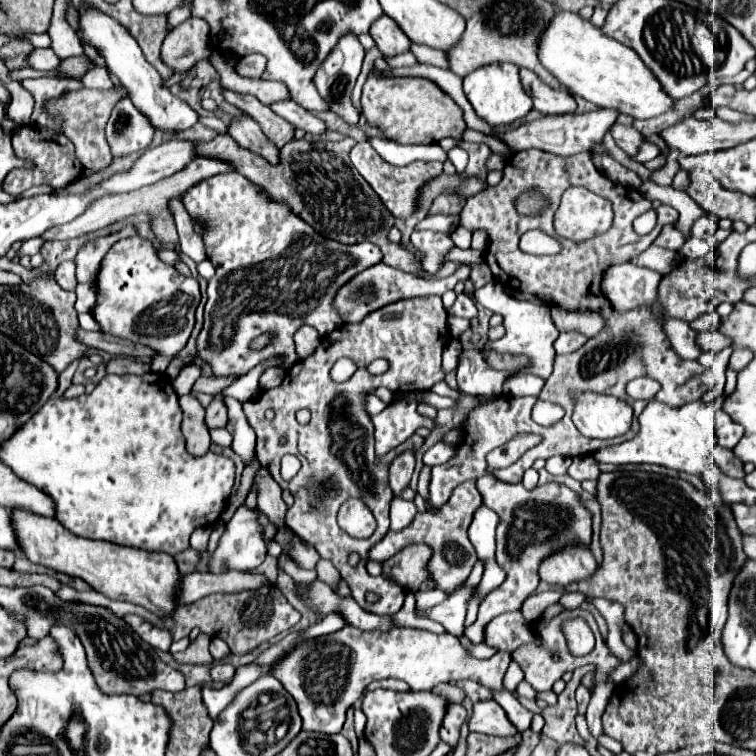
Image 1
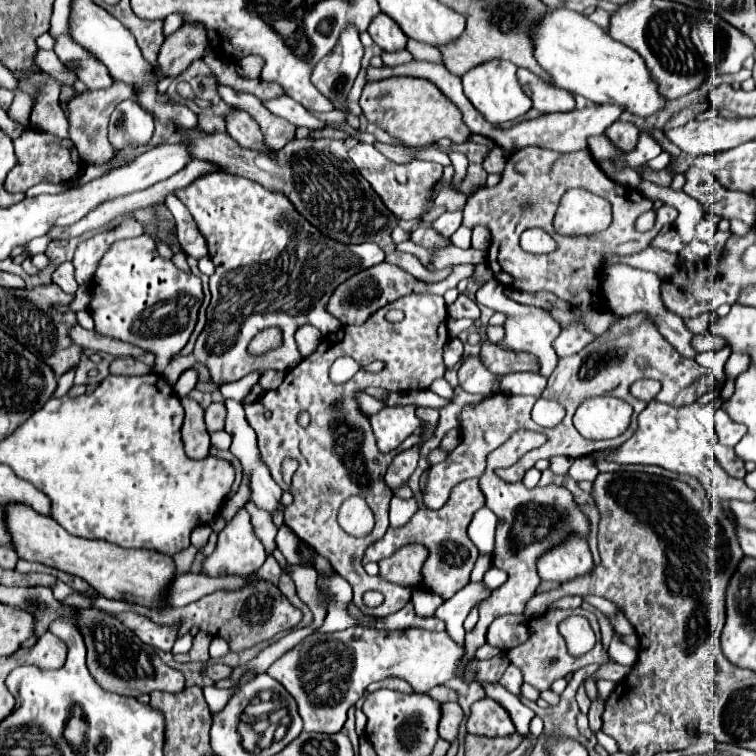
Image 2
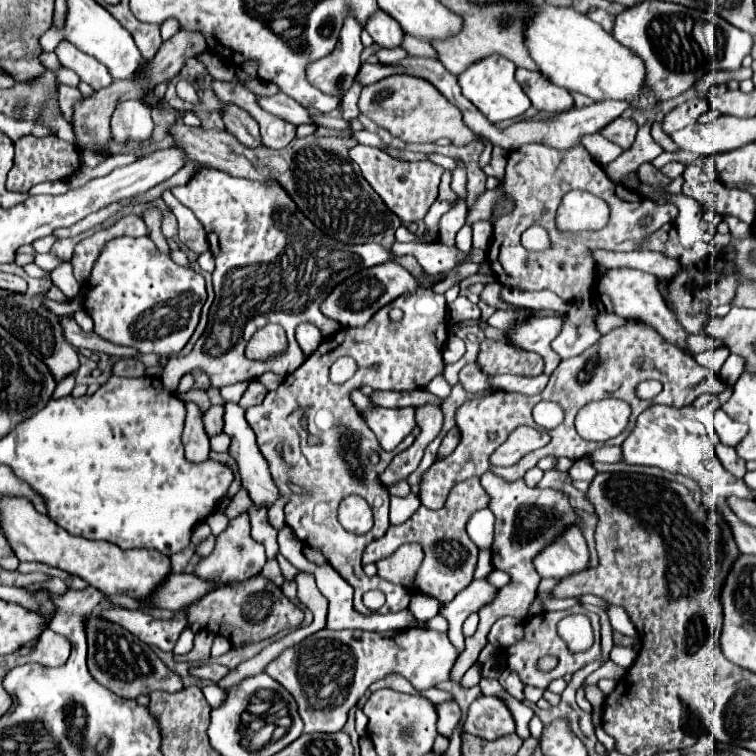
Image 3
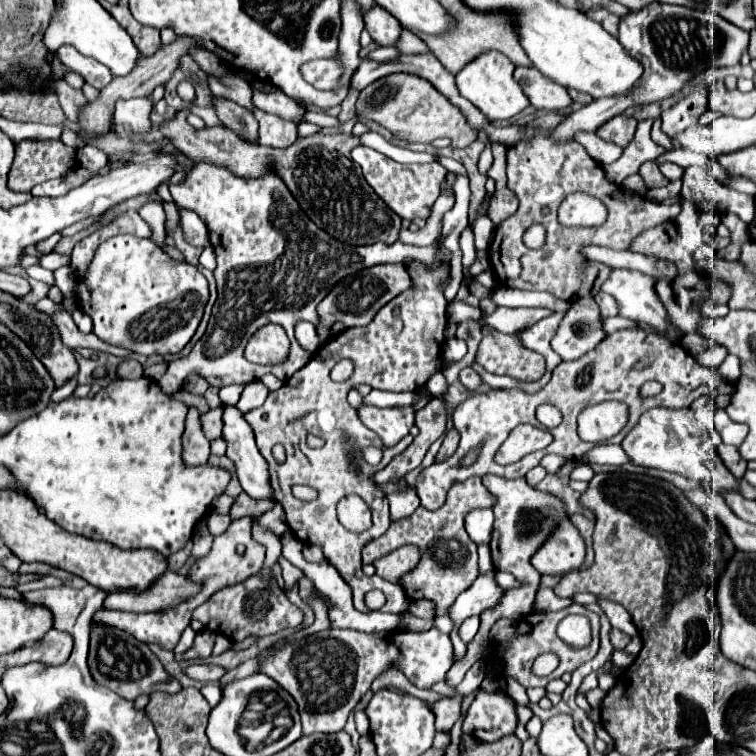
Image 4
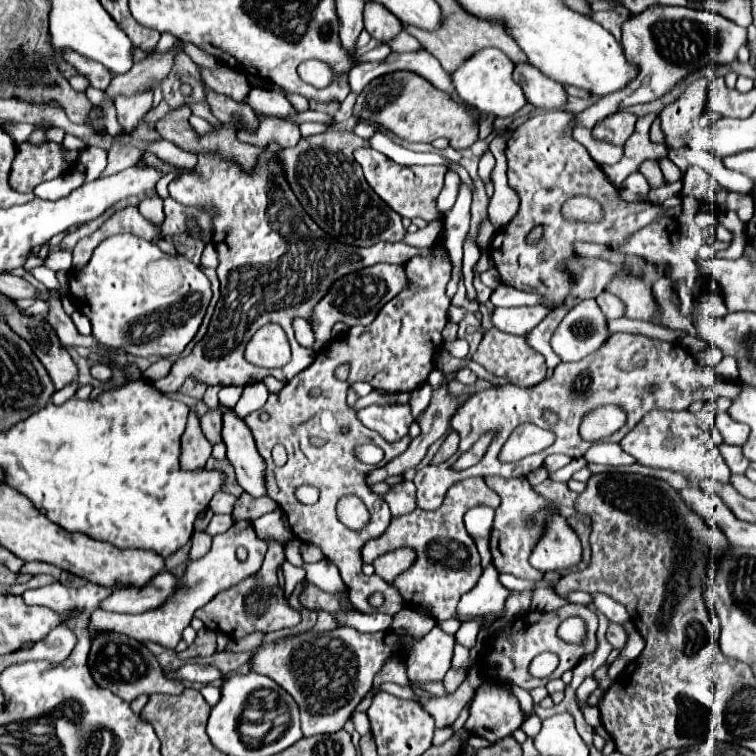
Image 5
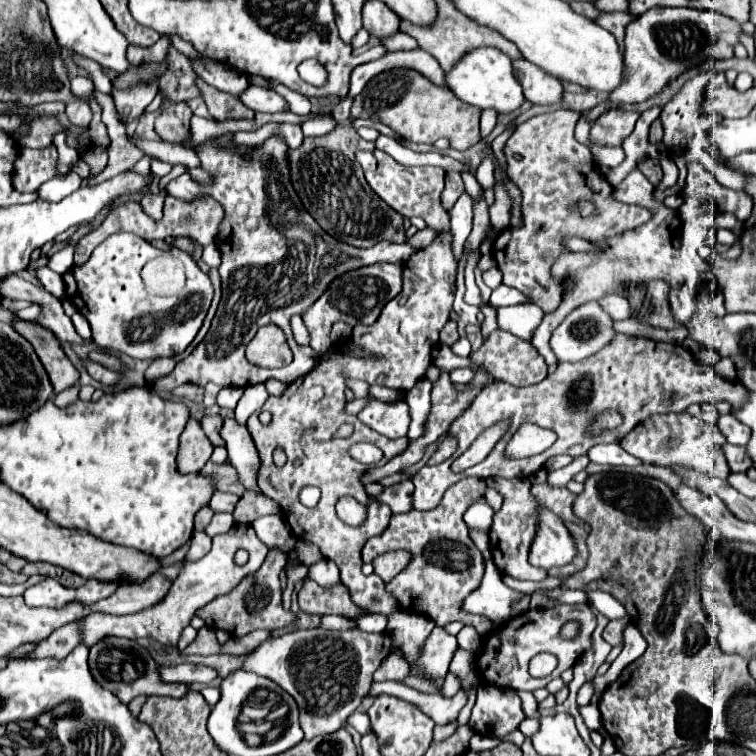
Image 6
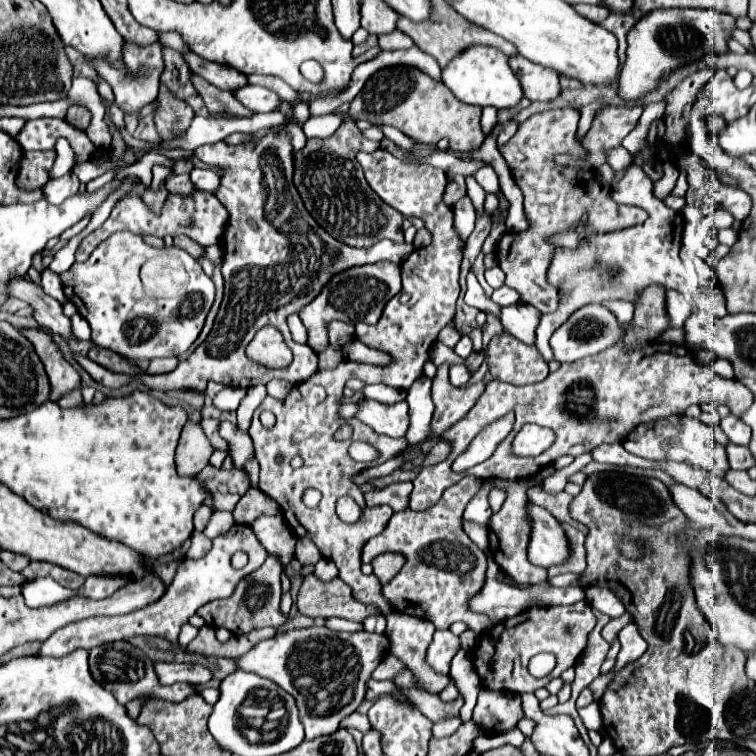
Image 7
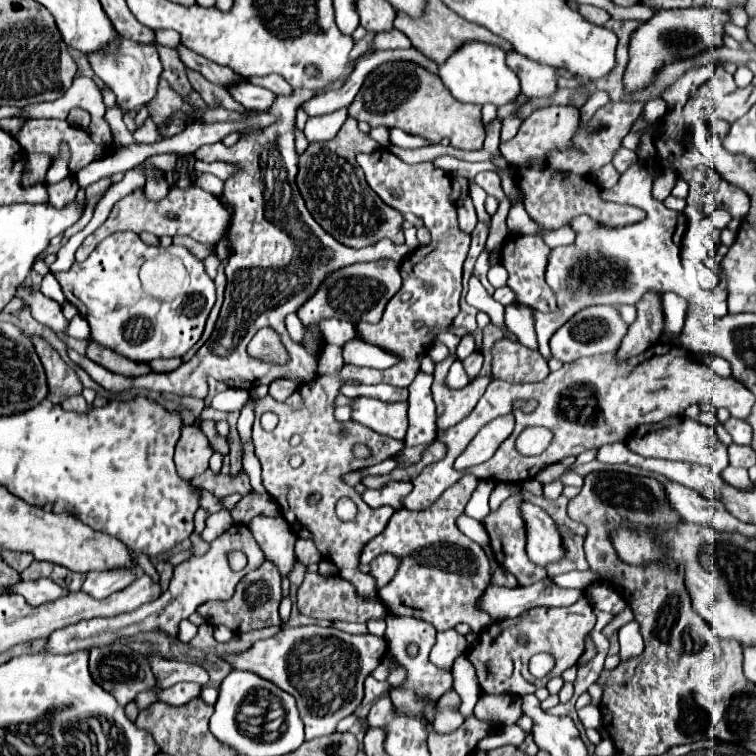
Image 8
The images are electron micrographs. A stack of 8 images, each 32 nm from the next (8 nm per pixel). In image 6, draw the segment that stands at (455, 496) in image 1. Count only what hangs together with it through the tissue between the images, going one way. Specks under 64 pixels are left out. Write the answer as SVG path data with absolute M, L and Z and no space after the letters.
M464 478L462 482L446 490L446 496L434 510L430 512L410 510L404 514L392 515L390 526L384 530L384 534L366 542L362 550L362 560L372 562L376 556L390 550L412 552L410 564L386 586L388 592L396 594L396 598L400 600L400 608L428 616L430 620L436 622L436 626L460 620L464 624L476 626L478 634L488 634L492 632L494 624L486 616L474 616L460 610L464 596L468 596L474 588L478 588L484 574L482 554L474 546L470 534L466 534L466 524L462 520L468 506L474 504L476 500L486 500L494 510L498 510L502 504L502 496L494 488L486 486L482 478Z

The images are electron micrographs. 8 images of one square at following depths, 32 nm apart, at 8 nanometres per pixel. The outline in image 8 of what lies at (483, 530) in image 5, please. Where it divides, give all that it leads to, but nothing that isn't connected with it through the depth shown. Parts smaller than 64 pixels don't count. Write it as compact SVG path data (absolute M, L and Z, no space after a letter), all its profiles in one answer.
M480 480L476 492L472 494L472 500L468 502L468 506L464 510L464 514L470 516L470 518L474 518L474 520L478 520L478 522L484 522L484 518L490 512L490 508L488 508L488 496L490 496L492 488L494 488L492 480Z

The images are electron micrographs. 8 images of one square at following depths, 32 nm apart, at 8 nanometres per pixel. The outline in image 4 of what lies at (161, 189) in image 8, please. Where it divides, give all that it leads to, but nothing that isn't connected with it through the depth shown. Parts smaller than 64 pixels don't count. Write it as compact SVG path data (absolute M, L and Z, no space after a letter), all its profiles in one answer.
M148 200L148 202L142 206L140 216L142 216L144 222L150 226L150 230L152 230L152 240L154 240L154 242L166 240L166 232L164 232L166 214L164 214L164 208L162 208L160 202Z

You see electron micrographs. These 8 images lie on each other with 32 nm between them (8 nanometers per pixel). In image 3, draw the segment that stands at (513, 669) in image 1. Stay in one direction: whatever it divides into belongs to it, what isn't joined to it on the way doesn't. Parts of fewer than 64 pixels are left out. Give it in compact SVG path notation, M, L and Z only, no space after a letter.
M506 668L506 670L502 672L502 676L498 678L498 682L500 682L500 684L502 684L514 698L524 700L524 694L522 694L524 684L520 682L520 676L518 676L516 672L512 672L512 668Z

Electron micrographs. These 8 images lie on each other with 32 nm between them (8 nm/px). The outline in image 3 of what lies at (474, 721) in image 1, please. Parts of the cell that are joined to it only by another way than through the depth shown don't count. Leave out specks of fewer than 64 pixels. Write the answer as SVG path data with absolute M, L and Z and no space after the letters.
M480 696L478 700L474 700L464 722L464 730L468 734L474 734L486 740L512 734L515 728L515 722L506 704L492 696Z

